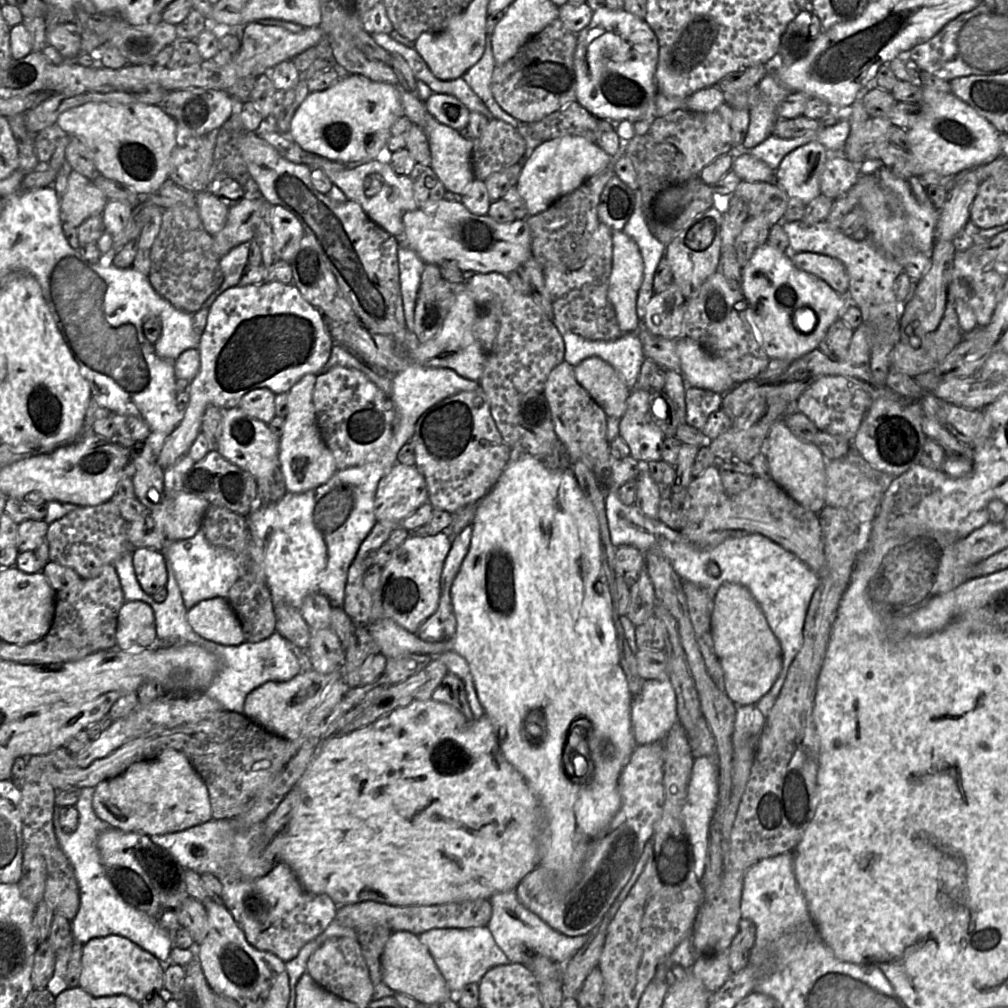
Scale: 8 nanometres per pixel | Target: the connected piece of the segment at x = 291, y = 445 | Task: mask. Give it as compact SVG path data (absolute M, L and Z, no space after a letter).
M306 374L287 392L288 413L279 438L279 469L287 492L303 493L326 483L338 470L332 452L324 442L317 426L313 405L315 374Z

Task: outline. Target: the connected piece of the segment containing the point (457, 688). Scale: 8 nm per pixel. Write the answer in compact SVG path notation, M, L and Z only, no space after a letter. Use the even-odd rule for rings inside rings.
M451 672L443 677L434 689L431 698L454 707L469 720L475 719L468 704L463 681Z

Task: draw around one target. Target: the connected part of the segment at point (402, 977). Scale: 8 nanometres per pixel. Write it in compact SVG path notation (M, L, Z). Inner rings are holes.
M394 931L388 938L381 955L382 982L395 992L406 994L418 1003L431 1005L455 996L438 970L428 948L418 935L407 931Z

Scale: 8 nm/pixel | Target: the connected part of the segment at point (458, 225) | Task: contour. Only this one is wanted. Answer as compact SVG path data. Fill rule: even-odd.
M440 200L404 216L400 241L413 249L425 264L454 263L462 272L497 272L507 276L532 256L531 231L526 219L498 223L488 215L476 215L461 202Z

